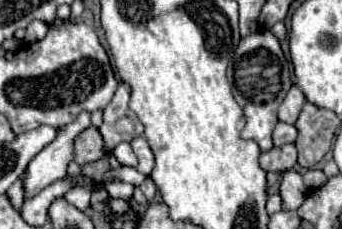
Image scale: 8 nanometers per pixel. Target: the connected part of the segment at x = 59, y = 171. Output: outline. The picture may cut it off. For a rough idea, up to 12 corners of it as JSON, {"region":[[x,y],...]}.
{"region":[[82,111],[28,165],[24,195],[66,177],[74,137],[90,127]]}

